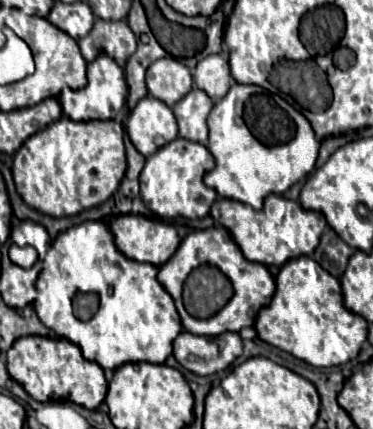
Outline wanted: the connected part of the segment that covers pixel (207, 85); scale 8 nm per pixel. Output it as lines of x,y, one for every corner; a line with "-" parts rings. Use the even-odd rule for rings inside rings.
208,55
202,61
198,61
192,77
196,85
208,93
212,101
220,101
232,85
230,65
222,55

